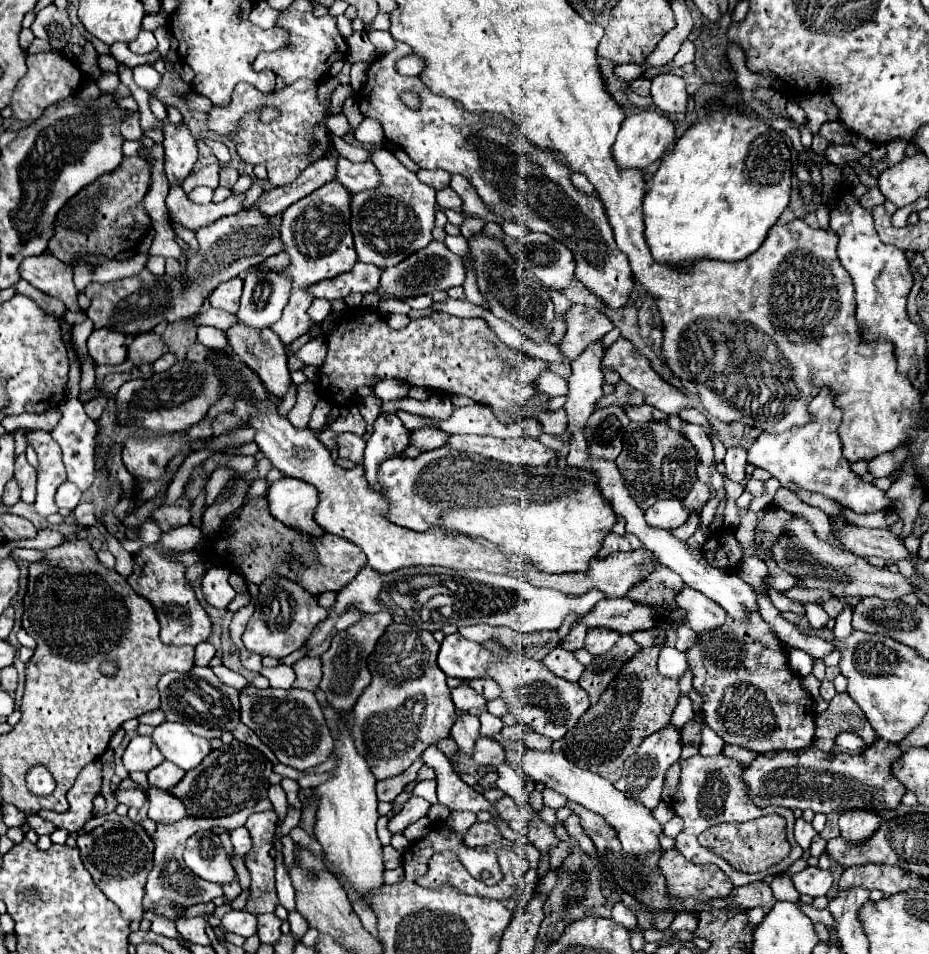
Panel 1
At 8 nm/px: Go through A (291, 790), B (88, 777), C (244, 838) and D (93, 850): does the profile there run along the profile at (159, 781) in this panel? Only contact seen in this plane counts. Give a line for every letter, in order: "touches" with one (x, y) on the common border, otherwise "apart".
A: apart
B: apart
C: apart
D: apart

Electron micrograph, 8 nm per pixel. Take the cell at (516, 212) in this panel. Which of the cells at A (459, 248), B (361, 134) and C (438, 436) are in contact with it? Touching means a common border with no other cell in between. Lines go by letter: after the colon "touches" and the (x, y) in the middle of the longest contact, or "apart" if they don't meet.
A: apart
B: touches (381, 126)
C: apart

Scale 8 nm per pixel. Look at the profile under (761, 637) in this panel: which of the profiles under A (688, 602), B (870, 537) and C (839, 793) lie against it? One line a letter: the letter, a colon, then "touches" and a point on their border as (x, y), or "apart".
A: touches (714, 629)
B: apart
C: touches (785, 750)

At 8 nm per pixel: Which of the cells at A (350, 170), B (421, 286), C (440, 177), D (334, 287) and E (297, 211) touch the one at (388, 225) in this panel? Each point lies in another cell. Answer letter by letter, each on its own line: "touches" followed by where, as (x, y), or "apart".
A: touches (377, 184)
B: touches (408, 255)
C: touches (425, 183)
D: touches (370, 263)
E: touches (350, 229)

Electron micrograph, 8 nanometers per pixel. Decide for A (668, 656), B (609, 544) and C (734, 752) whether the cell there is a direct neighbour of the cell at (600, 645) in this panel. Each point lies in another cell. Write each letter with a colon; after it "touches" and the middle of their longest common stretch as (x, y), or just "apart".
A: apart
B: apart
C: apart

